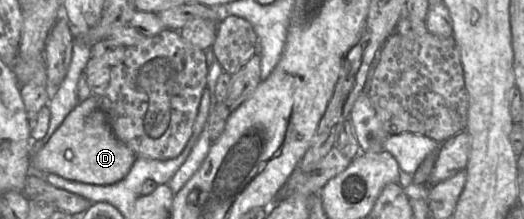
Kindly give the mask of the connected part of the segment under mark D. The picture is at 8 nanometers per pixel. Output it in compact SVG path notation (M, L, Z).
M91 95L66 116L49 141L32 156L32 171L54 173L68 180L93 185L114 184L128 175L137 156L115 136L108 117L98 105L98 97Z

